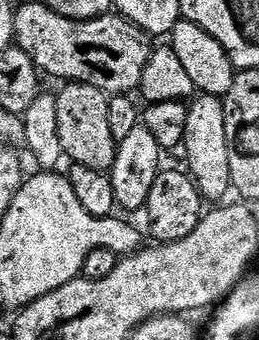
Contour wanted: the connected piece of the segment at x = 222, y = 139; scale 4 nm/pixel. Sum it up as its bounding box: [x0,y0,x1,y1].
[185,94,233,203]

